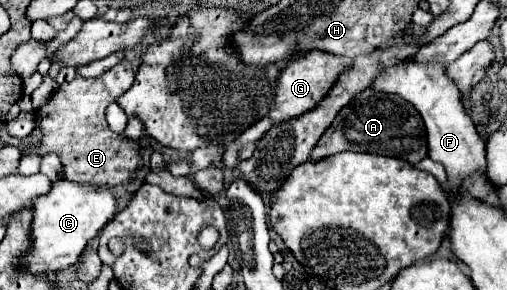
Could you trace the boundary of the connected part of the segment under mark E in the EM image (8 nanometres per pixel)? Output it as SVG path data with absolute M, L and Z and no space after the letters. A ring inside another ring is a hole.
M125 58L99 78L75 76L73 82L63 84L53 98L37 110L37 124L43 128L41 152L61 154L63 178L71 182L93 182L93 186L117 186L129 182L143 164L141 146L129 142L125 136L109 130L105 122L107 106L127 92L135 80L131 62Z

